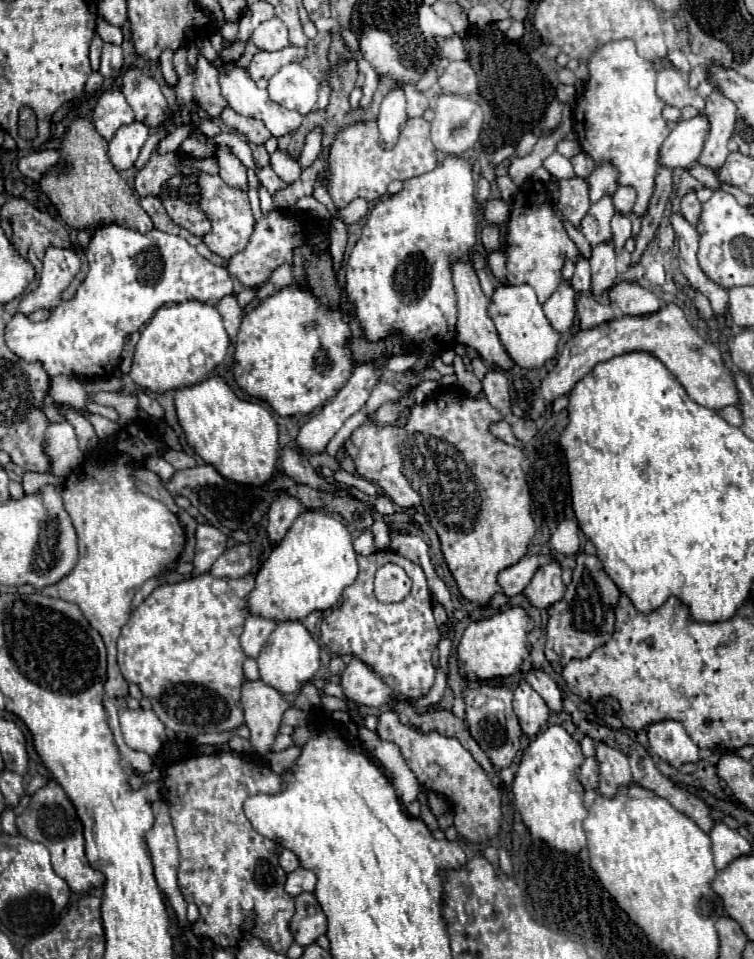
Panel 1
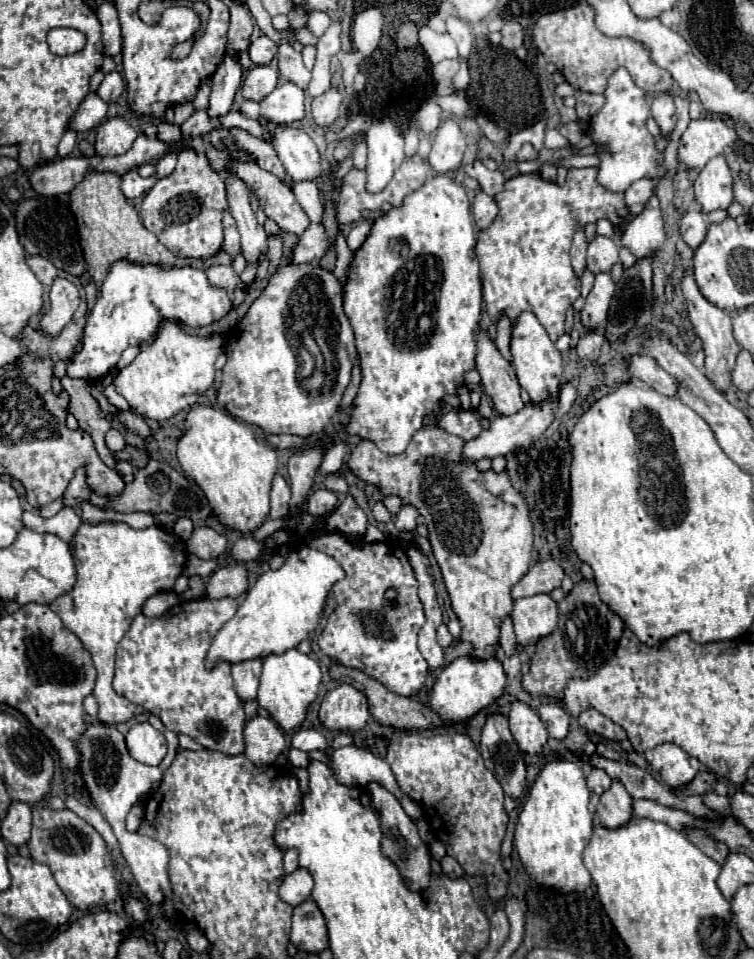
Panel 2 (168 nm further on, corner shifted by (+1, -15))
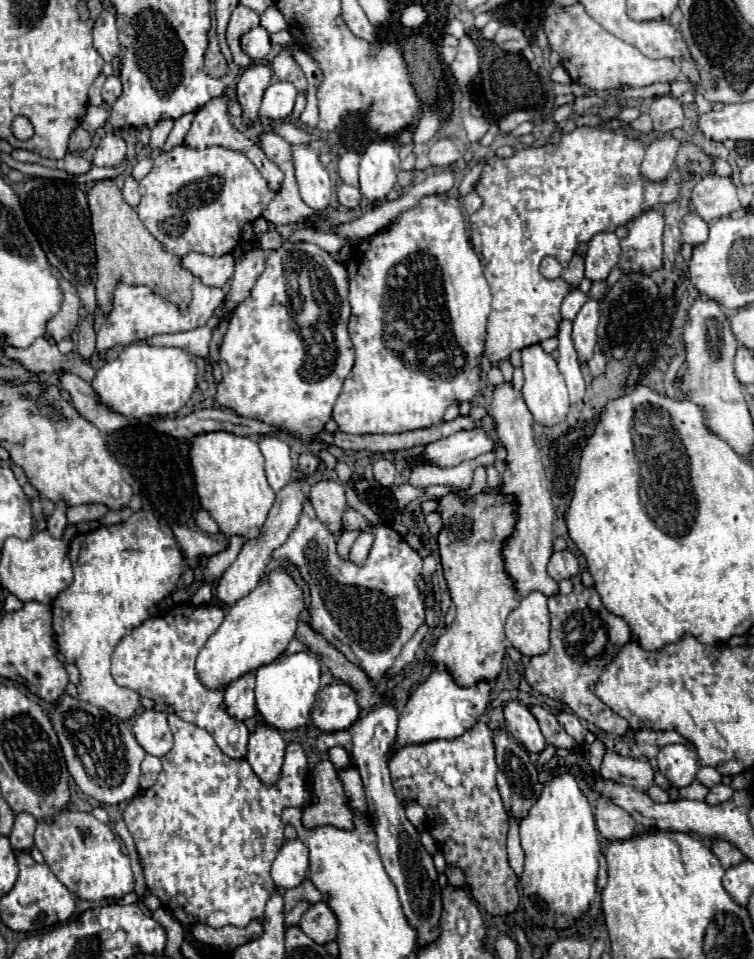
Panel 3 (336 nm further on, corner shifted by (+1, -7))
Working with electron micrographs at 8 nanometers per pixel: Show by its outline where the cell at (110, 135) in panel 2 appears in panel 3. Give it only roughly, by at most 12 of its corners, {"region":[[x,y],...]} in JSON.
{"region":[[107,134],[93,156],[93,166],[119,166],[125,140]]}

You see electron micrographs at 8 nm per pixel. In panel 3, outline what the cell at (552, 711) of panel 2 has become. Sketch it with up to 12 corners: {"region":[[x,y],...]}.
{"region":[[561,712],[559,724],[577,742],[583,740],[583,726],[575,714]]}

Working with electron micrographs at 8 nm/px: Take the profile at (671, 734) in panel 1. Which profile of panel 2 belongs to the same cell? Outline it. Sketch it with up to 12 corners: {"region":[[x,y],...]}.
{"region":[[673,742],[651,750],[651,770],[671,788],[695,770]]}

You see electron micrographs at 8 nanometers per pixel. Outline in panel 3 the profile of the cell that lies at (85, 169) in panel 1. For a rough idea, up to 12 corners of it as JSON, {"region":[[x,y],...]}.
{"region":[[113,180],[89,192],[97,304],[149,286],[187,310],[193,276]]}

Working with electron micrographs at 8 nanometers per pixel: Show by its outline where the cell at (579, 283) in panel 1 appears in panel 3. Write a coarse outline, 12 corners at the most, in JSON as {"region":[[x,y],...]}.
{"region":[[573,290],[565,296],[561,316],[575,320],[585,304],[585,294]]}

